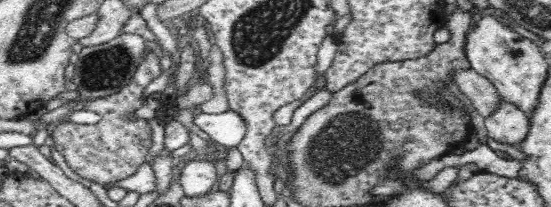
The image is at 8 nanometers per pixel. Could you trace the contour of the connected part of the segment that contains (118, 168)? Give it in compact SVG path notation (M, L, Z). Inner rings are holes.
M152 52L144 54L129 84L118 93L84 101L85 110L100 114L99 122L95 124L62 122L50 132L54 140L54 148L64 156L72 172L98 184L112 184L136 174L140 165L146 162L148 150L152 146L151 130L148 127L148 120L136 118L135 121L128 121L126 114L142 106L146 98L143 97L144 89L161 74L160 58Z

